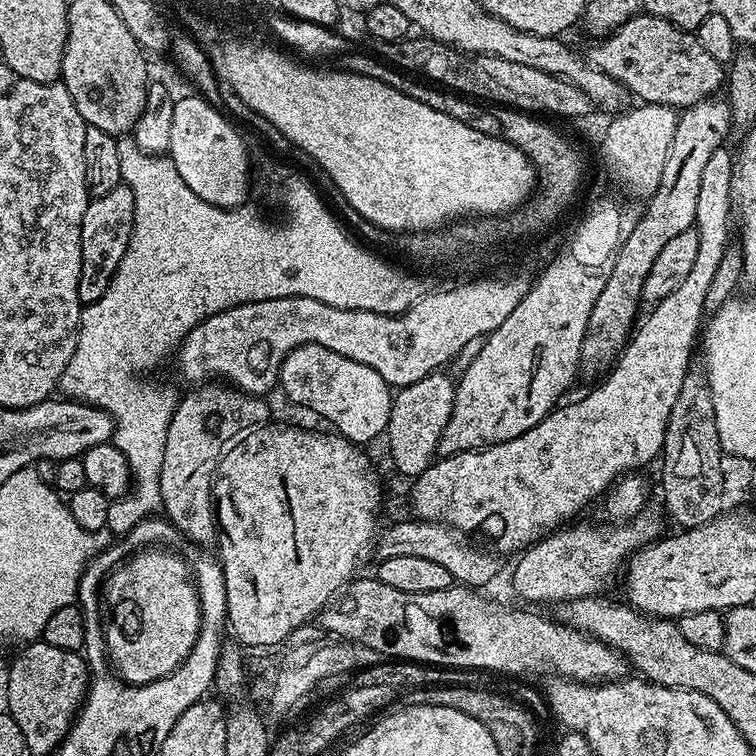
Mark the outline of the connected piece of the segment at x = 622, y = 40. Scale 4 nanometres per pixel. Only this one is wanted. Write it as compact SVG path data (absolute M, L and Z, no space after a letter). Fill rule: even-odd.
M647 14L631 16L625 24L619 24L617 28L607 33L606 38L597 40L600 41L586 52L588 63L610 74L610 78L614 78L621 86L628 89L637 101L645 104L665 104L683 110L691 104L715 97L726 80L725 65L710 58L710 54L706 54L702 42L698 42L695 31L679 28L657 16Z

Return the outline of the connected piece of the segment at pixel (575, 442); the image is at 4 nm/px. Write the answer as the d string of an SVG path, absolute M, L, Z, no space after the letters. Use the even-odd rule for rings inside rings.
M727 147L714 150L714 154L710 154L709 160L702 173L700 189L698 190L698 206L694 209L696 215L695 230L698 234L698 254L694 257L694 266L690 270L690 274L686 274L686 279L678 285L678 290L674 290L674 294L666 294L666 298L662 298L658 303L651 305L648 317L641 319L635 325L634 331L627 344L624 345L622 351L615 357L614 363L611 365L612 373L597 386L593 392L585 394L581 400L576 400L573 404L569 402L561 403L552 409L552 413L546 418L542 418L542 422L538 426L534 426L530 430L526 430L526 434L518 434L518 438L510 438L510 442L498 442L489 448L478 448L475 452L463 452L462 454L454 454L453 456L441 456L421 475L415 477L411 481L412 484L412 508L417 517L421 520L429 520L435 524L444 524L447 528L455 530L457 533L477 532L480 536L485 536L492 545L491 551L496 554L500 552L519 553L521 550L533 545L537 540L549 535L553 530L559 529L561 526L567 525L571 516L576 515L587 506L591 500L603 497L608 489L620 479L621 476L627 476L635 473L637 470L644 470L652 459L654 461L661 455L663 450L663 442L666 438L666 430L668 419L670 418L671 407L678 399L678 392L682 389L683 379L690 369L692 360L692 347L697 347L698 337L702 332L702 321L705 319L703 303L706 300L706 290L709 289L710 282L713 281L714 273L717 272L718 262L722 259L722 254L726 253L726 248L730 245L730 241L734 236L734 217L732 215L732 203L730 202L730 178L734 178L734 156Z

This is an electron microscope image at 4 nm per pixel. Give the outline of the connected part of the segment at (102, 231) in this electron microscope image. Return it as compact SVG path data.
M121 182L114 190L102 194L102 198L89 199L86 214L82 214L82 274L78 278L81 305L98 302L98 298L106 294L106 286L110 286L118 262L122 262L122 254L126 254L126 246L130 246L133 226L134 194L127 184Z

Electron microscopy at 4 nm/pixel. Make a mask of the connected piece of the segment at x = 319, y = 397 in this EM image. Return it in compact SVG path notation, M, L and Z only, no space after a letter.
M317 344L296 348L280 371L279 387L294 403L310 407L329 420L331 427L357 446L367 446L385 435L392 409L393 389L370 366L354 362Z

